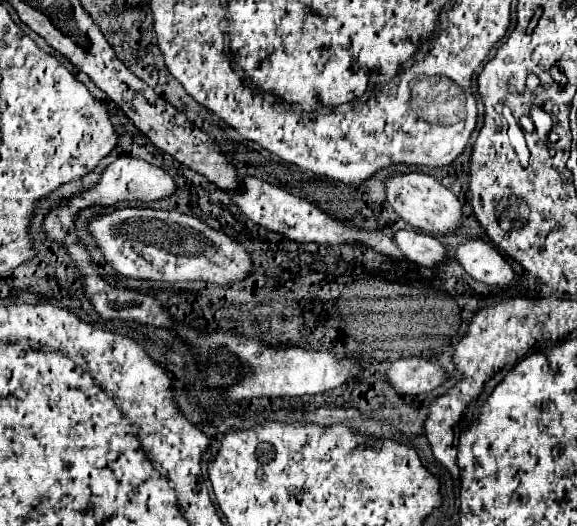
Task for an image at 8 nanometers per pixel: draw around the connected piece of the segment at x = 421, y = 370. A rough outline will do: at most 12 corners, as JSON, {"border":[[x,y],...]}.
{"border":[[423,358],[391,364],[385,380],[401,394],[423,394],[445,380]]}

